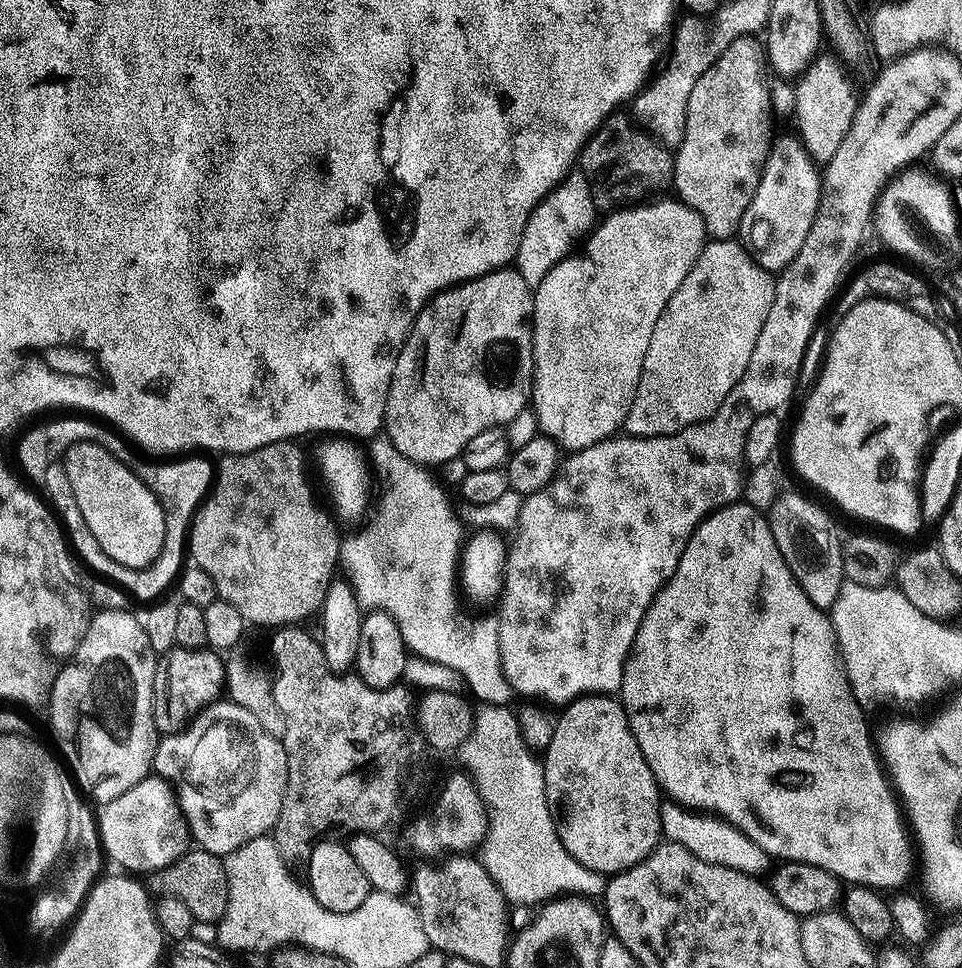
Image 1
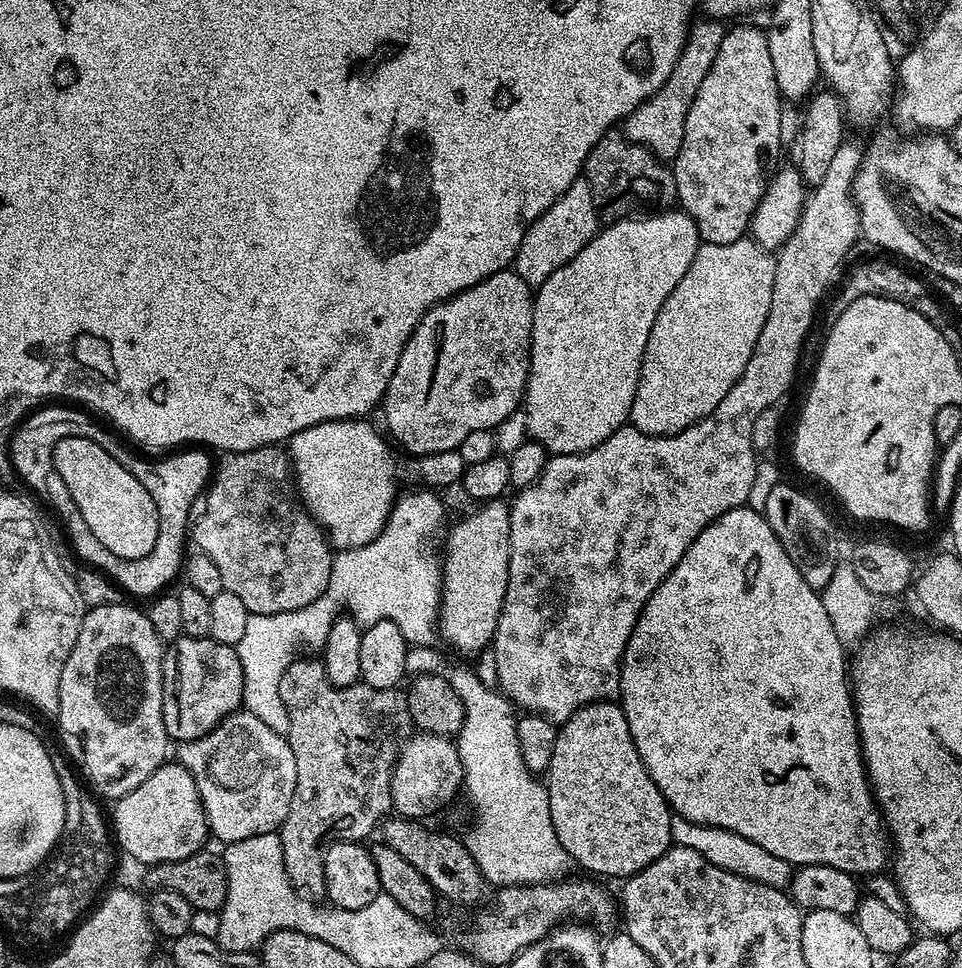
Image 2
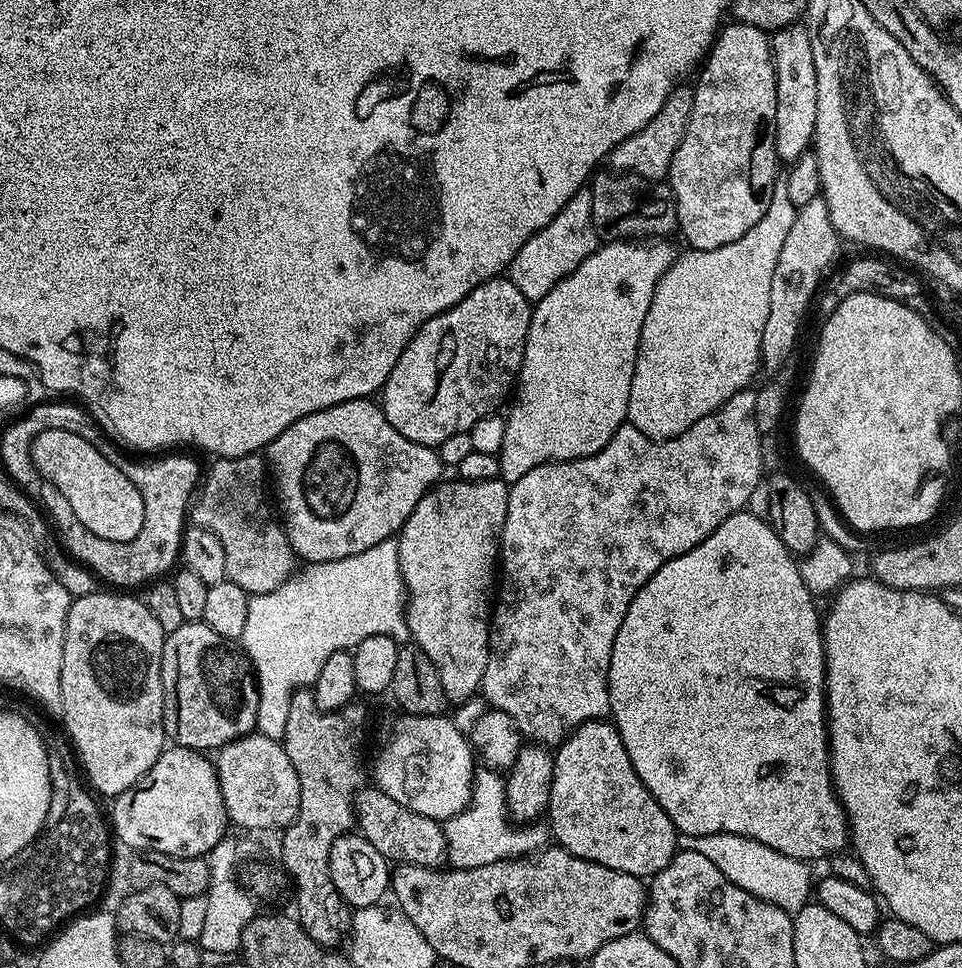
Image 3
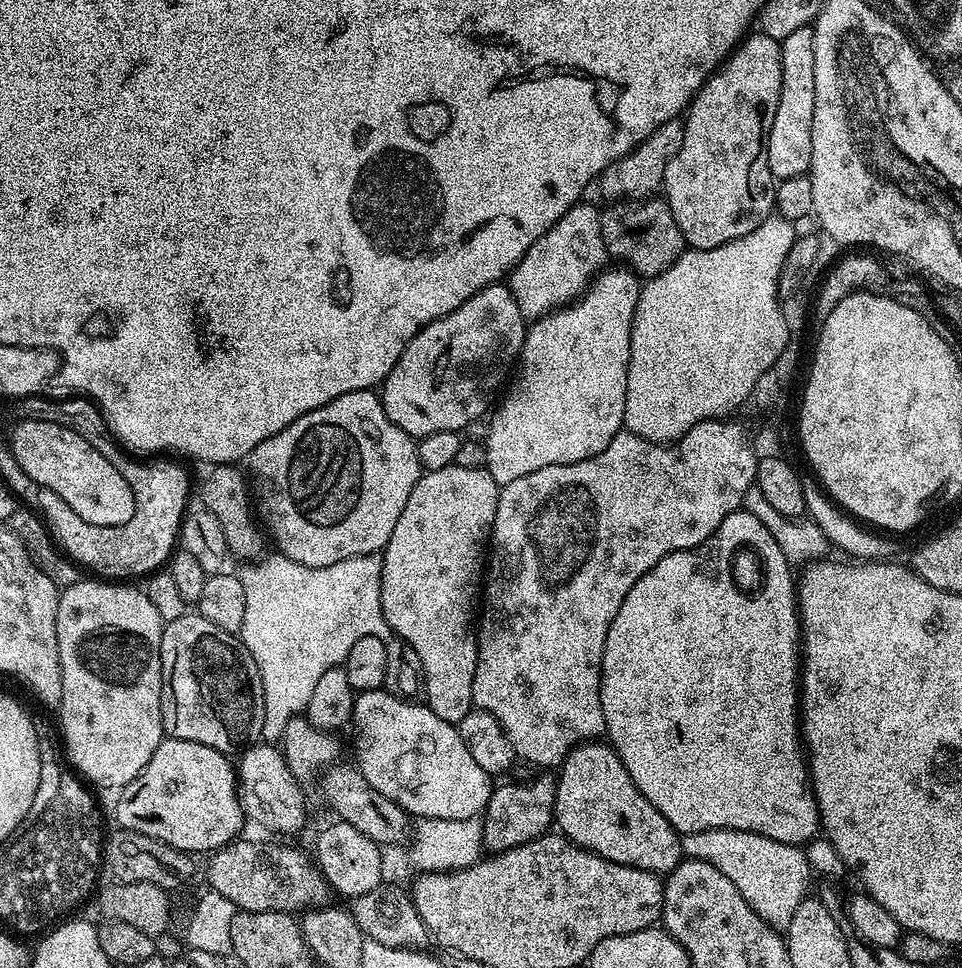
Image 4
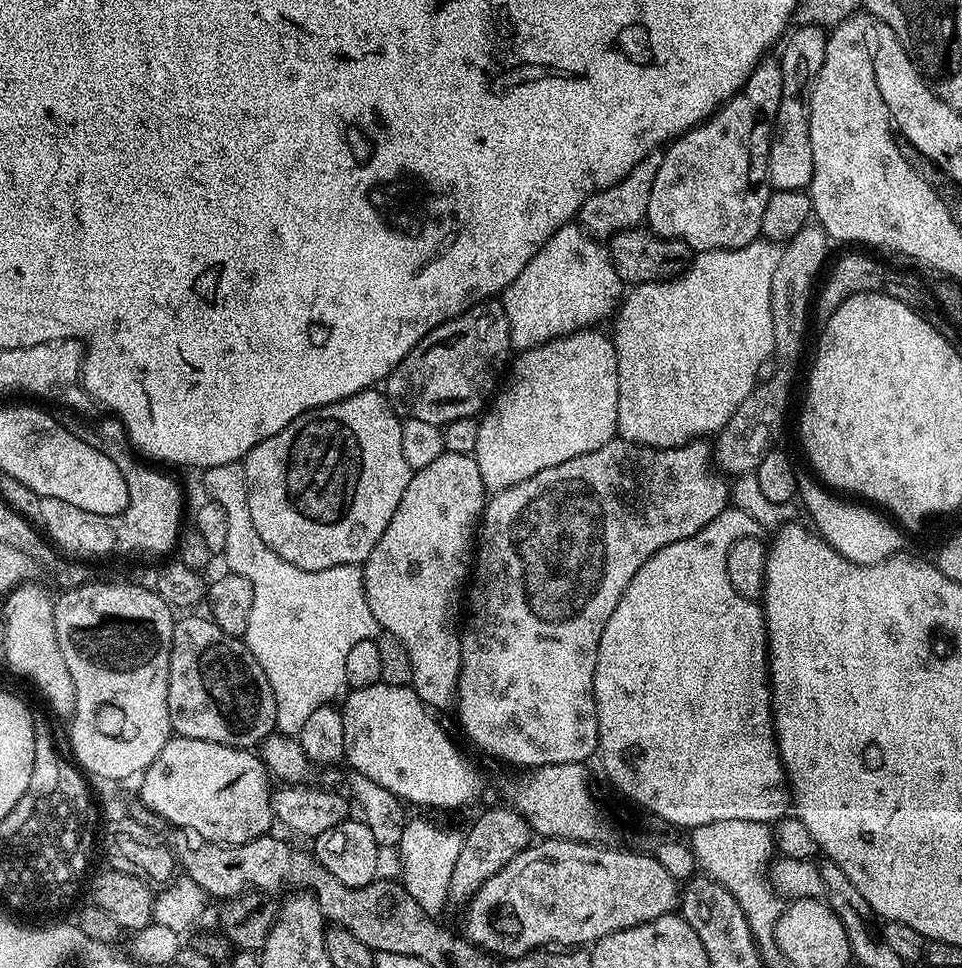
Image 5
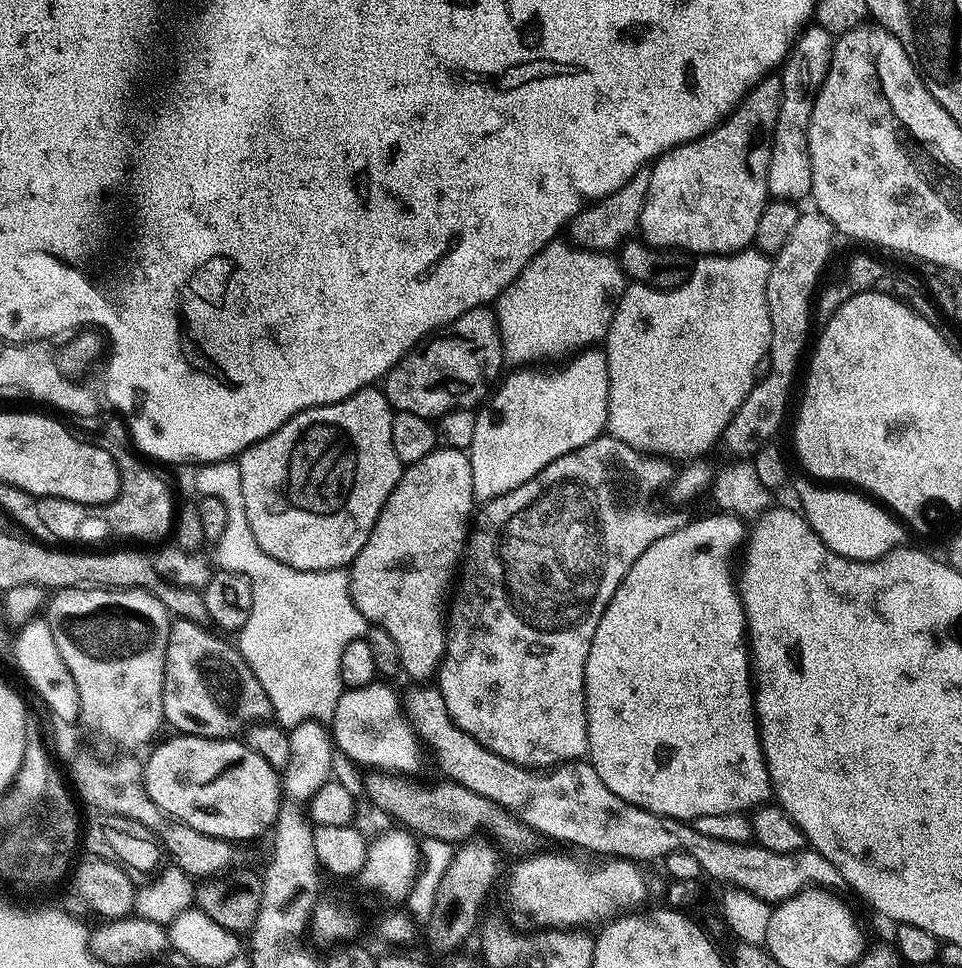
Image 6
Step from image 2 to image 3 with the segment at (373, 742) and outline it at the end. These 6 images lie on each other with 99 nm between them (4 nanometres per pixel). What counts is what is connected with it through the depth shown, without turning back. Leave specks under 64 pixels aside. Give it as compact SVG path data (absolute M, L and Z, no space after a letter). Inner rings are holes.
M311 691L295 692L290 698L290 715L286 718L286 734L283 746L290 762L294 762L294 770L298 774L300 787L300 809L292 823L283 829L280 840L280 860L283 871L290 877L290 884L296 887L295 919L300 921L302 930L314 942L323 948L335 949L336 944L345 943L352 926L353 909L338 894L334 882L330 878L328 854L333 841L339 836L351 833L354 828L354 790L365 783L364 764L360 761L360 751L364 748L364 723L368 720L368 712L359 702L339 708L337 712L324 712L316 704Z

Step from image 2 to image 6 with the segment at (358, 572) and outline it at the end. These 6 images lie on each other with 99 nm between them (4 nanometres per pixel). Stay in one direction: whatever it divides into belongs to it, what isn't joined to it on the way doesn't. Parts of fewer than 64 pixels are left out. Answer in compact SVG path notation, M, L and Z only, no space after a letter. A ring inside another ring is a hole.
M235 459L201 464L195 472L197 493L200 496L219 498L226 506L226 531L214 545L215 563L225 572L240 572L252 584L254 606L246 626L238 633L238 647L250 670L254 670L258 682L262 682L266 698L270 698L275 723L285 730L291 730L307 720L331 721L338 706L338 698L345 690L340 677L342 650L346 650L350 642L365 639L370 627L368 619L360 613L358 606L354 606L352 590L348 585L349 573L342 568L331 568L325 572L303 572L278 562L278 558L270 558L270 554L266 554L266 550L258 546L254 533L250 531L250 522L246 522L242 470Z

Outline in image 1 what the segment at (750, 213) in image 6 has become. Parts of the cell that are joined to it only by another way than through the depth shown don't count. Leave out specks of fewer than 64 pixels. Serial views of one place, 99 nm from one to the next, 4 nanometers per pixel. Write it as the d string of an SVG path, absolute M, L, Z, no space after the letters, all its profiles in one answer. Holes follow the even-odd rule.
M748 36L735 40L730 50L694 82L694 91L688 99L686 134L674 152L672 184L676 188L675 195L700 215L705 233L713 240L726 240L739 233L742 214L746 214L746 206L750 206L750 198L754 198L754 190L758 190L768 157L768 88L760 69L762 48L756 42Z

